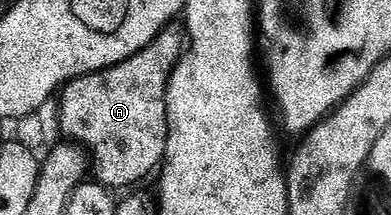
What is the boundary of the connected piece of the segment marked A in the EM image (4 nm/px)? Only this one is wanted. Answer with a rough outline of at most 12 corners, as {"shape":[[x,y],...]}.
{"shape":[[188,45],[146,48],[59,91],[65,139],[120,192],[161,169],[168,81]]}

